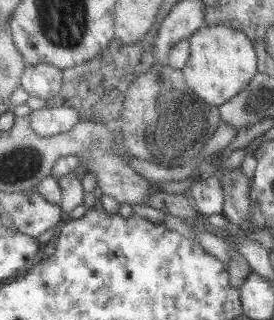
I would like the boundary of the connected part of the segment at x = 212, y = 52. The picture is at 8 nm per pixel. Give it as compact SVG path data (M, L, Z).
M224 24L204 26L196 30L189 41L191 53L182 71L183 76L188 87L204 99L208 106L219 107L228 102L250 86L258 74L256 49L247 34L241 30Z

